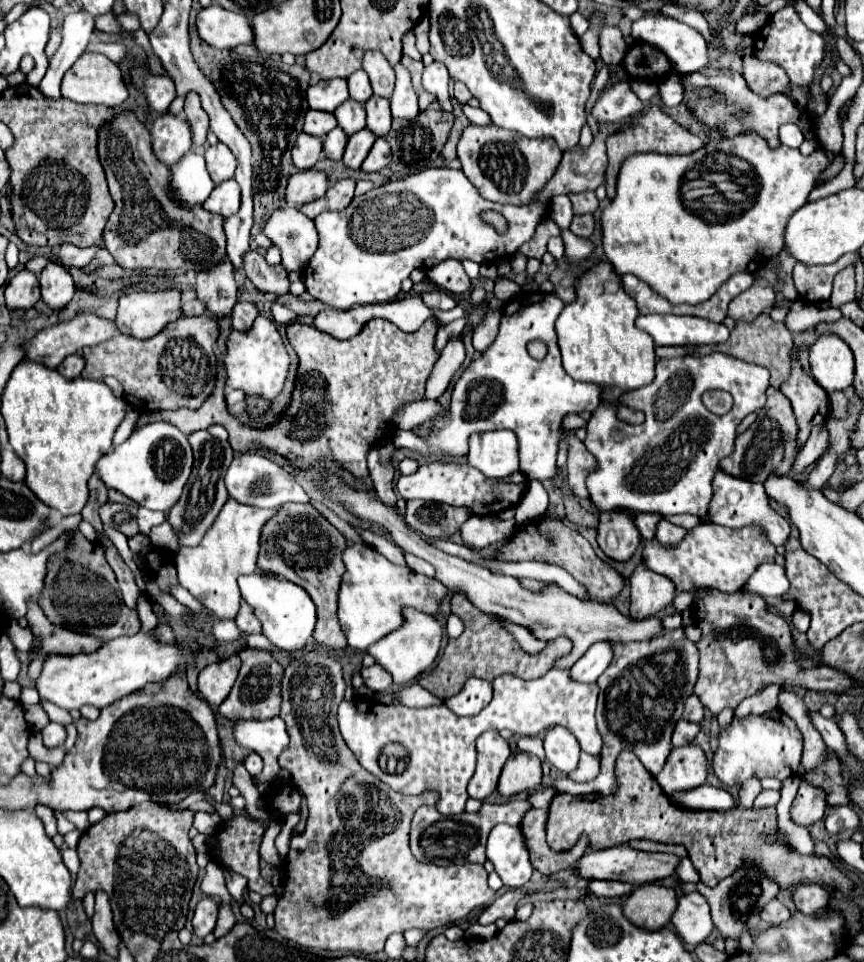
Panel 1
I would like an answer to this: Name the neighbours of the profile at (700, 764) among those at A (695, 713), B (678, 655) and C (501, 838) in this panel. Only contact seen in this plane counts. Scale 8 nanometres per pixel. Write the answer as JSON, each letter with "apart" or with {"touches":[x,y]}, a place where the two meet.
{"A":"apart","B":{"touches":[665,762]},"C":"apart"}

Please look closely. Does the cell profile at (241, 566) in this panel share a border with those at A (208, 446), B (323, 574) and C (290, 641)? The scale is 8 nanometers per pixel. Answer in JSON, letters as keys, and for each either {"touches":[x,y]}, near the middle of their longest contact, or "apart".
{"A":{"touches":[208,527]},"B":{"touches":[260,538]},"C":{"touches":[237,581]}}

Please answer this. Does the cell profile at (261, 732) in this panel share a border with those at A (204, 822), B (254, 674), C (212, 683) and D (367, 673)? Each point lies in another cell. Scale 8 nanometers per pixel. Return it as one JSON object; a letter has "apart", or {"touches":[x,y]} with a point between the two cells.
{"A":"apart","B":{"touches":[256,719]},"C":"apart","D":"apart"}

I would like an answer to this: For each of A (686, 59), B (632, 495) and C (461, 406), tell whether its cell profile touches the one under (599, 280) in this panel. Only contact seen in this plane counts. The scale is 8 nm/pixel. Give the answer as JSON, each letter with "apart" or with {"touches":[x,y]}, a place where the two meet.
{"A":"apart","B":{"touches":[628,405]},"C":{"touches":[562,363]}}

